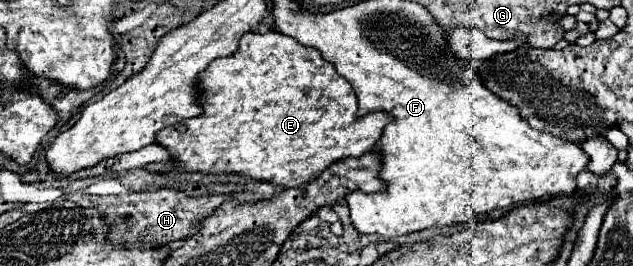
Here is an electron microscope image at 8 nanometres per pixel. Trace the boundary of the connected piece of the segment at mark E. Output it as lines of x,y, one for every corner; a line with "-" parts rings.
269,31
265,35
245,33
241,37
237,53
233,53
229,57
221,57
221,59
209,63
209,67
203,71
203,75
197,77
197,89
201,89
199,103
203,107
203,115
199,115
195,119
187,119
185,123
179,123
177,127
165,127
155,135
155,143
165,147
169,151
169,155
171,155
171,159
177,163
177,167
181,171
187,171
187,173
199,171
199,173
211,173
211,175
221,175
221,173
225,173
225,175
245,175
249,179
267,181
267,183
273,183
273,185
285,187
285,189
299,187
303,183
311,183
313,179
317,179
331,163
341,161
345,157
361,157
367,151
371,151
375,147
375,141
381,137
383,127
389,123
387,113
381,113
381,111
379,113
369,113
369,115
357,119
357,97
355,97
349,81
335,71
333,63
325,61
317,49
307,49
301,43
297,43
295,39
291,39
287,35
281,35
277,31

